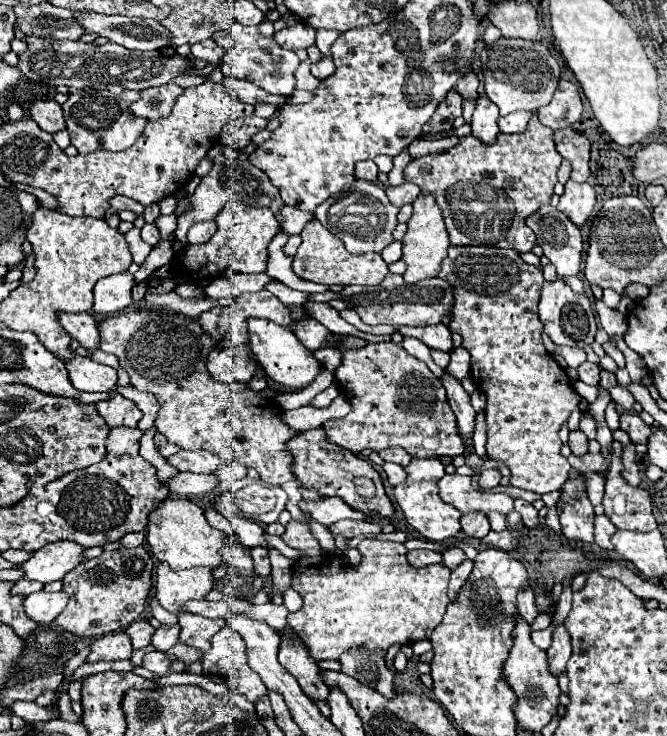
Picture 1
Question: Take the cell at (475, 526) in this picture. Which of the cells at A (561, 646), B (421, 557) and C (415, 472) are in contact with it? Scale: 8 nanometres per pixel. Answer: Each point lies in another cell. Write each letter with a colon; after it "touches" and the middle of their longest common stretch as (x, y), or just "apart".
A: apart
B: apart
C: touches (459, 522)

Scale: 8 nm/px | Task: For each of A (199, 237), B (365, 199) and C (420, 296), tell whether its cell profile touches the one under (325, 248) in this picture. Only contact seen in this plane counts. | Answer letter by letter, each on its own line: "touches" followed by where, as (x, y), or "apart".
A: apart
B: touches (341, 240)
C: touches (367, 285)

